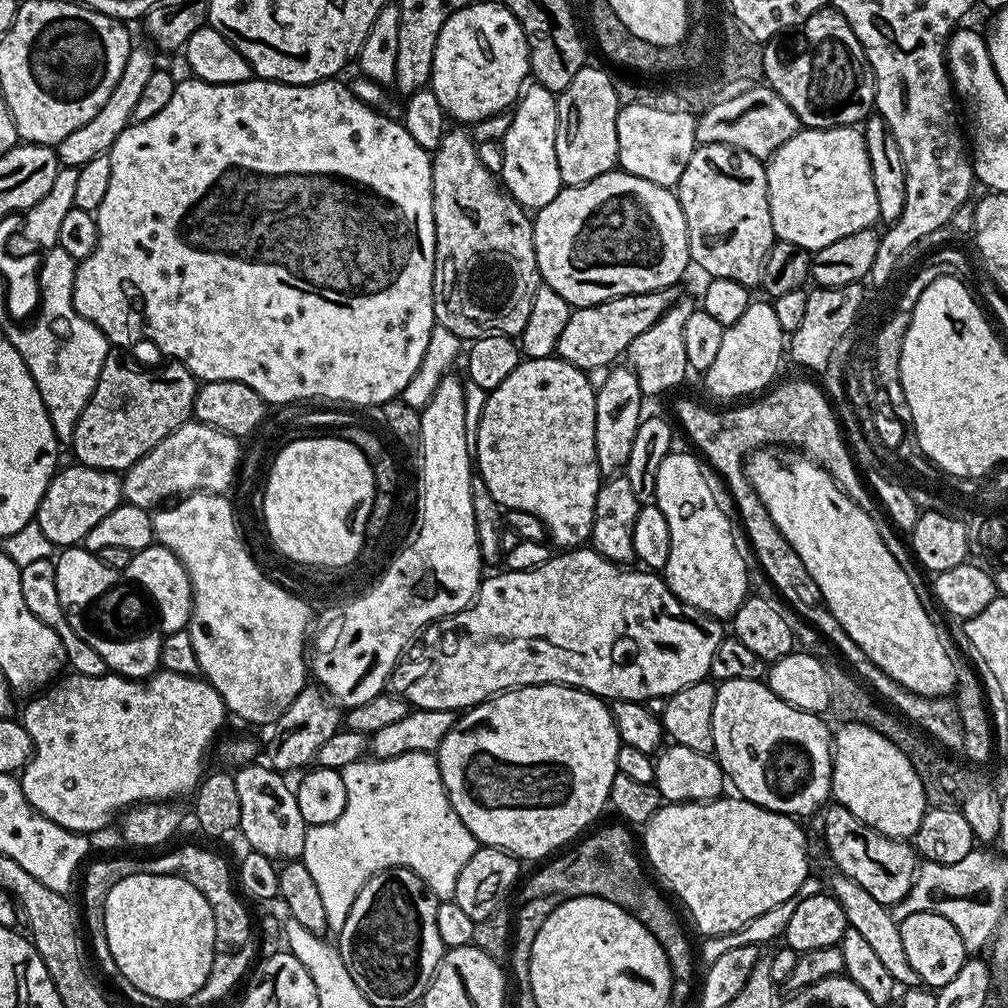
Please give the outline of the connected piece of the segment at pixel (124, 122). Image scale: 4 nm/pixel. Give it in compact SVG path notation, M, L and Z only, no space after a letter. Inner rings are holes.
M135 45L127 56L126 65L122 68L122 75L118 83L111 91L102 110L86 122L86 125L78 127L73 133L68 134L57 146L57 159L63 167L77 168L90 162L91 158L105 155L111 151L112 144L117 140L118 134L126 128L131 121L134 105L142 94L142 86L146 86L147 79L156 71L156 64L151 52Z

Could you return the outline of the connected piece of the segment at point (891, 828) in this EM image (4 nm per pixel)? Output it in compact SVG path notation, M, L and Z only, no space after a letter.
M851 722L839 726L832 742L831 799L883 836L895 840L915 837L930 805L910 758L870 726Z

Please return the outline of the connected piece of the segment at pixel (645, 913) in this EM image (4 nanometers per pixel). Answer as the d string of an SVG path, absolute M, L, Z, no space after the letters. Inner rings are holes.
M617 823L610 825L609 828L597 827L592 830L597 832L589 831L579 842L573 843L567 850L541 863L537 867L541 868L528 881L527 879L523 881L523 884L525 883L523 899L534 900L547 896L553 898L597 896L606 898L606 902L614 902L614 906L622 906L622 910L638 918L638 922L642 922L642 926L646 926L646 930L654 934L654 938L666 954L675 983L688 984L692 980L692 944L688 941L679 918L664 901L663 894L648 881L649 873L642 863L637 841L636 844L632 841L631 834L627 832L629 829L623 823Z

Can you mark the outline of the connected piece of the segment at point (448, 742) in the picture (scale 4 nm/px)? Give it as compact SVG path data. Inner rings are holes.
M527 684L525 688L512 688L508 692L500 693L499 696L493 696L491 700L484 700L467 709L453 723L448 736L440 743L434 755L436 765L440 768L444 789L450 798L450 806L456 811L458 818L462 818L466 830L474 834L477 845L485 848L501 848L503 852L511 852L513 856L523 858L525 861L528 859L540 862L559 853L565 846L571 845L585 829L597 823L595 820L599 818L600 811L609 803L611 783L617 774L616 763L620 746L620 735L612 717L611 707L601 697L595 696L593 692L572 688L568 684Z

